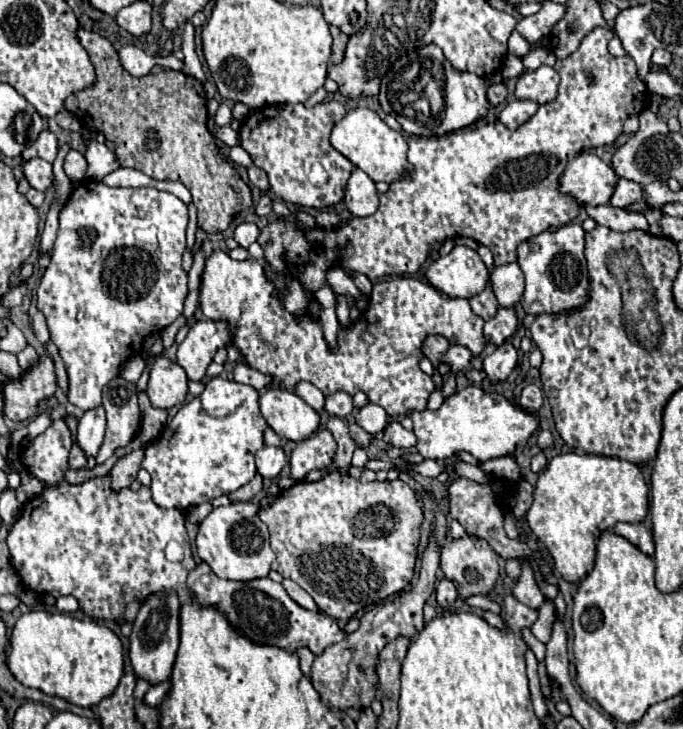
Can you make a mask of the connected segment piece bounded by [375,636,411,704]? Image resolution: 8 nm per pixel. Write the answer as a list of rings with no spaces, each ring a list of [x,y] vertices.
[[[399,636],[397,640],[389,642],[379,656],[379,662],[375,666],[377,678],[379,678],[379,692],[381,692],[381,704],[397,704],[399,700],[399,672],[401,662],[407,654],[411,640]]]

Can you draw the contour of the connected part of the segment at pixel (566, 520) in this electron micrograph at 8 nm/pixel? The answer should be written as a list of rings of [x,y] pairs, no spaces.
[[[569,452],[551,458],[539,474],[527,524],[547,548],[561,578],[575,584],[593,570],[595,540],[601,530],[613,528],[617,522],[641,522],[647,510],[649,488],[639,466],[619,458]]]

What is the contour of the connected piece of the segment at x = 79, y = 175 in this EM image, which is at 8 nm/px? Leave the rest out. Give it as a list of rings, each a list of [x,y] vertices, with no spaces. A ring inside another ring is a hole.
[[[69,150],[69,154],[65,156],[65,174],[69,180],[83,180],[87,172],[87,160],[81,152],[77,150]]]

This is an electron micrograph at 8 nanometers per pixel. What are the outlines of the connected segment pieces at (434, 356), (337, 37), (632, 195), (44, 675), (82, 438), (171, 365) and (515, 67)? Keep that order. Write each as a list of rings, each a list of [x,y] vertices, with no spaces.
[[[427,336],[423,342],[423,354],[437,366],[439,358],[447,352],[449,342],[443,336]]]
[[[331,26],[331,36],[333,36],[333,54],[331,54],[331,64],[341,64],[341,60],[345,58],[345,46],[349,42],[349,38],[337,28]]]
[[[619,178],[617,180],[617,186],[615,186],[615,192],[609,200],[609,206],[615,206],[615,208],[627,208],[629,204],[635,204],[643,198],[643,190],[641,190],[641,184],[637,182],[631,182],[631,180],[625,180],[625,178]]]
[[[31,610],[23,614],[13,626],[7,666],[15,676],[15,680],[19,680],[27,688],[37,688],[49,696],[63,698],[77,706],[93,708],[105,696],[113,694],[113,688],[117,688],[123,676],[123,644],[113,630],[109,630],[105,624],[97,624],[95,620],[83,622],[61,612]]]
[[[103,408],[87,410],[83,414],[83,418],[79,420],[77,434],[75,434],[75,440],[87,458],[89,456],[95,458],[99,454],[99,448],[103,444],[103,436],[105,436],[105,412],[103,412]]]
[[[157,356],[149,370],[147,396],[155,408],[173,408],[187,396],[185,370],[167,356]]]
[[[507,54],[505,60],[503,60],[503,66],[501,66],[501,74],[505,78],[515,78],[519,74],[523,74],[523,62],[519,56],[513,56],[513,54]]]

